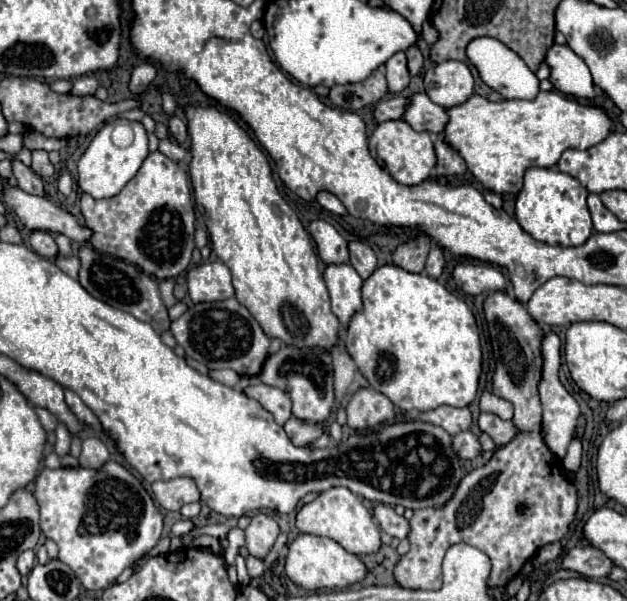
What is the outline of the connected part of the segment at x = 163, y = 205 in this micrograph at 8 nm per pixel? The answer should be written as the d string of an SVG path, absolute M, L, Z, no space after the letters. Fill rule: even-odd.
M155 151L143 161L139 173L111 199L93 199L81 195L81 213L93 231L89 243L99 253L119 257L137 265L157 281L181 275L195 249L195 213L185 171L163 153Z

